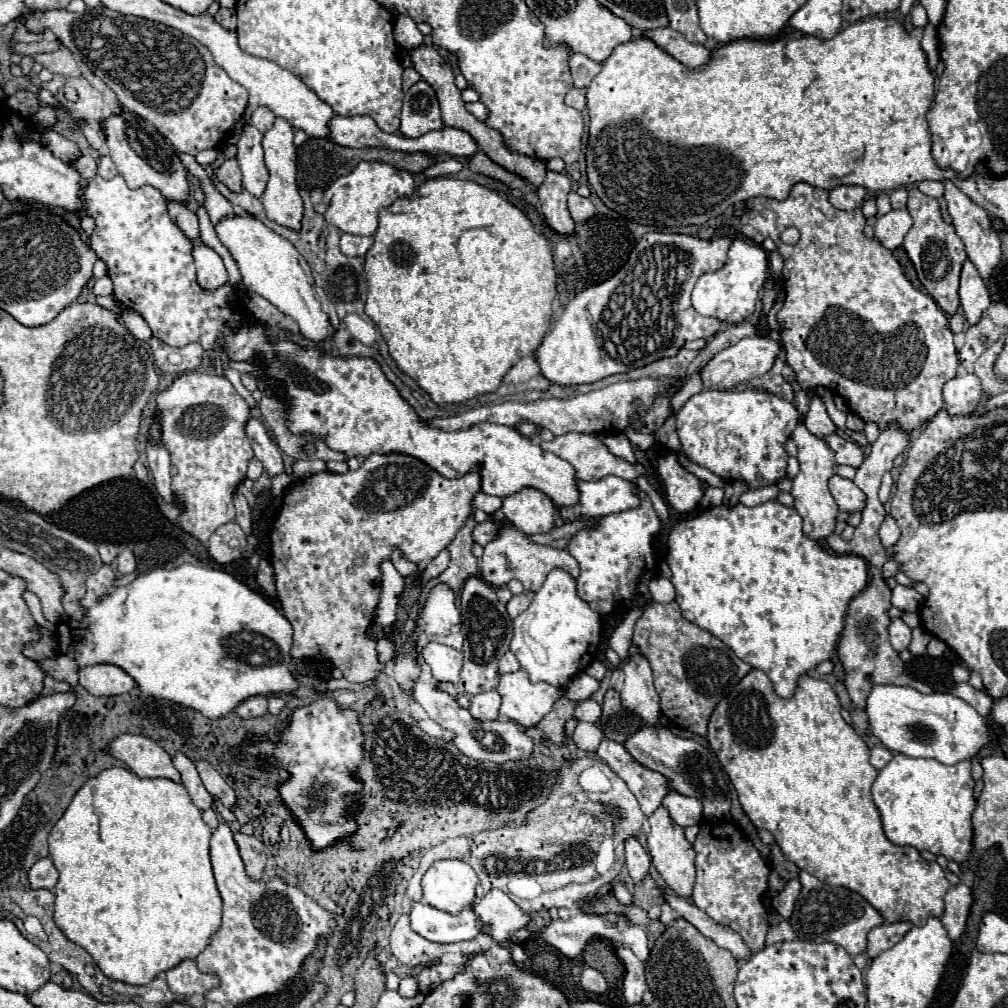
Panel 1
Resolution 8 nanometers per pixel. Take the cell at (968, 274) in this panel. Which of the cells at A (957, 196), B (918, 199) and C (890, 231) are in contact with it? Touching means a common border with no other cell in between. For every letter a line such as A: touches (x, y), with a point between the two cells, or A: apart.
A: touches (976, 269)
B: touches (959, 285)
C: apart

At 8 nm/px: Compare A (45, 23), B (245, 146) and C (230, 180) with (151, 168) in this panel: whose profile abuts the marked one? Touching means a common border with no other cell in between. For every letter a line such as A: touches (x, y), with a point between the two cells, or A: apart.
A: touches (154, 127)
B: apart
C: apart

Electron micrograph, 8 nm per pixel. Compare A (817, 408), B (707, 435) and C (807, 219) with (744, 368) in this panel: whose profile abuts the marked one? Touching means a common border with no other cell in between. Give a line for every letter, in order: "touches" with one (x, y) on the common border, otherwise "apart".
A: apart
B: touches (720, 390)
C: touches (779, 342)

